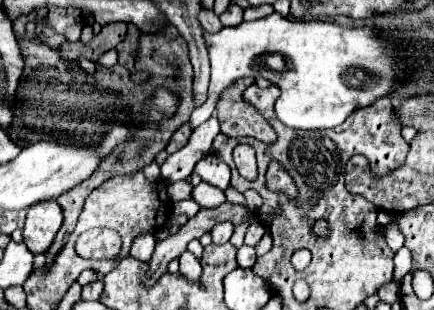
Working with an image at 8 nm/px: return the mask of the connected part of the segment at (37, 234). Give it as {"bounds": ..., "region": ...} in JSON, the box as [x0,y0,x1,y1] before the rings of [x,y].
{"bounds":[24,200,62,254],"region":[[[48,200],[48,204],[36,204],[36,208],[28,208],[26,224],[24,224],[24,244],[32,254],[44,254],[60,224],[62,224],[62,208],[56,200]]]}

